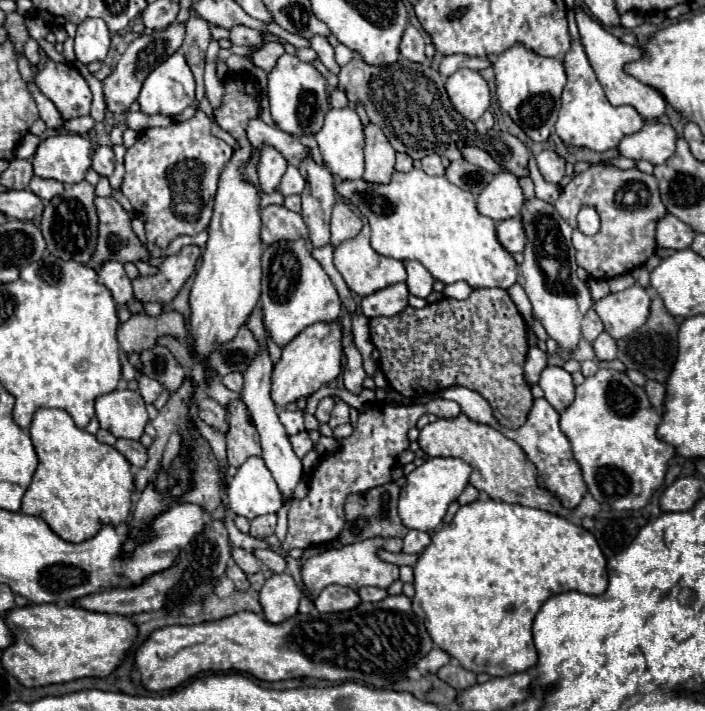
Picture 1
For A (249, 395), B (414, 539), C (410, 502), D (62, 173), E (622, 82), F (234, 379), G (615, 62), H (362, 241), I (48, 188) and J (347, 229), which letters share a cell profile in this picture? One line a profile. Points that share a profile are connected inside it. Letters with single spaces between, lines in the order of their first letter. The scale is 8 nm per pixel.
A
B
C
D
E G
F
H
I
J

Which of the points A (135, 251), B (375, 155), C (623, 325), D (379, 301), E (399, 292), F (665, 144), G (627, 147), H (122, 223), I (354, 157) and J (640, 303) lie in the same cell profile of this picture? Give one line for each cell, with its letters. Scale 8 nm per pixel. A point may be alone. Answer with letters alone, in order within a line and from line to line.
A H
B
C J
D E
F G
I

